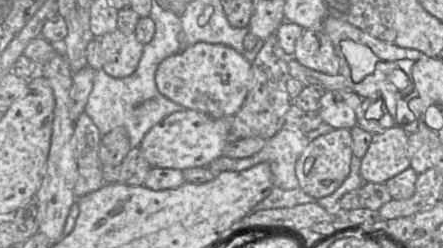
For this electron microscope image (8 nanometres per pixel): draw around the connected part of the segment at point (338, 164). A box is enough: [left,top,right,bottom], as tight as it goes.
[295,129,353,198]

